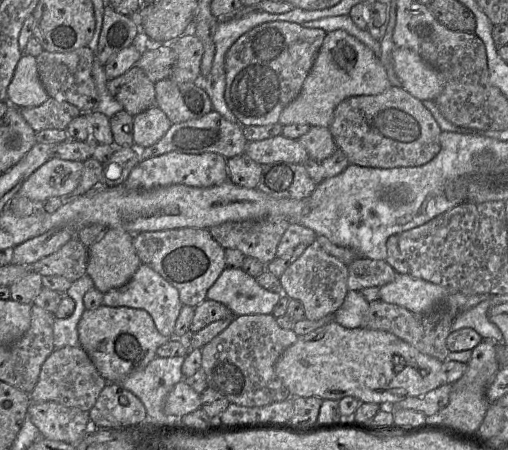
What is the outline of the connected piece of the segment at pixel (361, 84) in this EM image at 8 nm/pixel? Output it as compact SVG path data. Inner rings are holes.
M344 30L328 32L299 95L283 109L279 123L329 127L335 107L344 99L381 94L390 87L386 69L370 48Z

